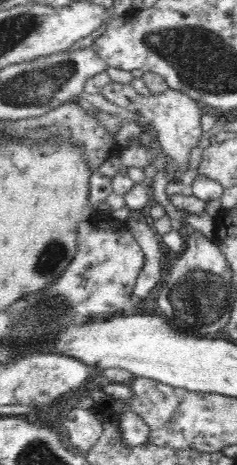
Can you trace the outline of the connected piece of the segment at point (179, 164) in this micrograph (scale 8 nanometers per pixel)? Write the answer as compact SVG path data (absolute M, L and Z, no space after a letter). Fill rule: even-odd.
M111 82L104 86L100 91L104 99L124 107L128 111L137 115L137 121L147 123L157 130L157 137L161 149L172 159L170 168L173 172L173 181L179 181L178 177L181 171L188 170L190 151L198 145L198 139L201 137L201 115L204 107L194 98L190 98L186 93L172 88L159 94L140 95L132 88L130 84L117 84Z

